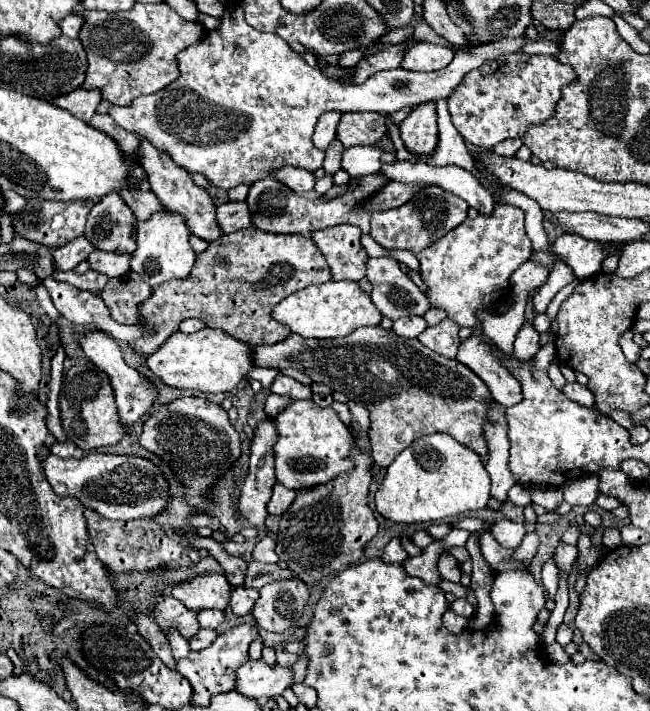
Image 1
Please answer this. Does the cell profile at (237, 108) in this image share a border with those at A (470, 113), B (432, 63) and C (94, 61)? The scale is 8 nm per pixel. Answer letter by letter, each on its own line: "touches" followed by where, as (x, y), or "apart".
A: touches (479, 66)
B: touches (428, 71)
C: touches (168, 83)

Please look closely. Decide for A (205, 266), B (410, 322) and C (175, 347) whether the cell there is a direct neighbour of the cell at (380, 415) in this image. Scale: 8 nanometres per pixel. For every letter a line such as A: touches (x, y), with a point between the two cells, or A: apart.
A: touches (274, 343)
B: touches (403, 336)
C: touches (252, 357)

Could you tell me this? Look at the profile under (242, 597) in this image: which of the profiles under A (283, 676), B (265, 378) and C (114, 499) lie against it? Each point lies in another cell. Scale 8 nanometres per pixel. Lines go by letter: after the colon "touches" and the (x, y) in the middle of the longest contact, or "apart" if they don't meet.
A: apart
B: apart
C: apart

